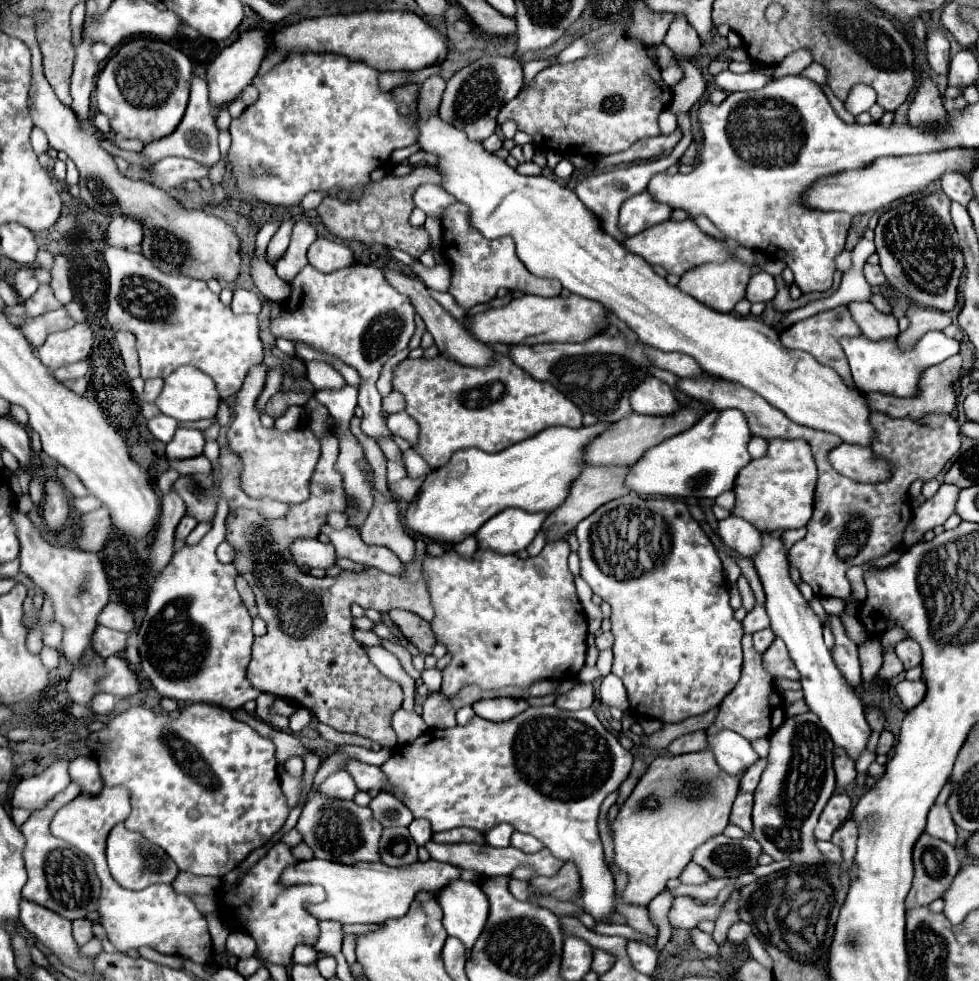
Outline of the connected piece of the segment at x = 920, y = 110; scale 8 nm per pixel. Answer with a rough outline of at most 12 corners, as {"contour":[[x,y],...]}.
{"contour":[[923,78],[909,108],[911,124],[939,124],[947,112],[937,86]]}

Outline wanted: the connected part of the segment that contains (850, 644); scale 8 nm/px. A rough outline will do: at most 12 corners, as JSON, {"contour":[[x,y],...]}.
{"contour":[[831,616],[835,666],[853,686],[861,683],[858,646],[839,616]]}

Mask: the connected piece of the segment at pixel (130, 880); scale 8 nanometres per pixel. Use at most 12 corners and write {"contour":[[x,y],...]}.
{"contour":[[139,832],[107,838],[111,876],[129,890],[171,884],[177,864]]}

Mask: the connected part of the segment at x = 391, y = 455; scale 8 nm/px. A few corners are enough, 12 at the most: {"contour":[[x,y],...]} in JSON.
{"contour":[[377,438],[387,460],[395,460],[401,454],[393,440]]}

